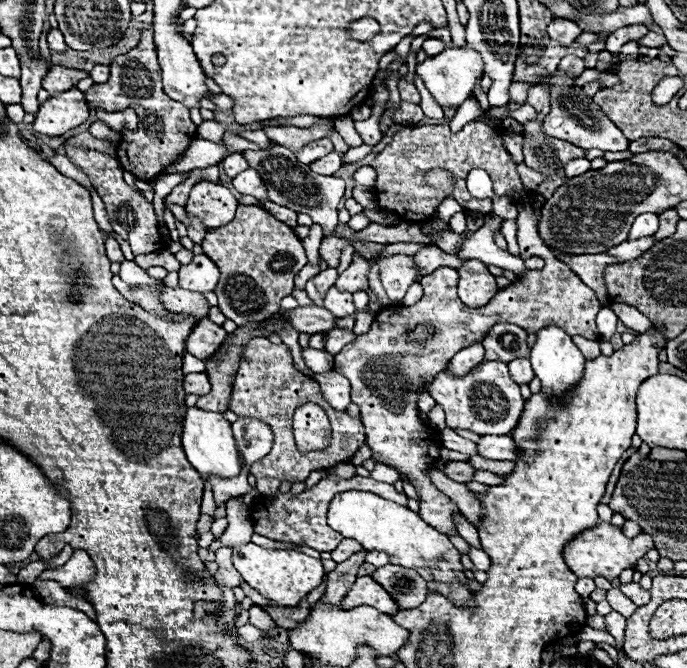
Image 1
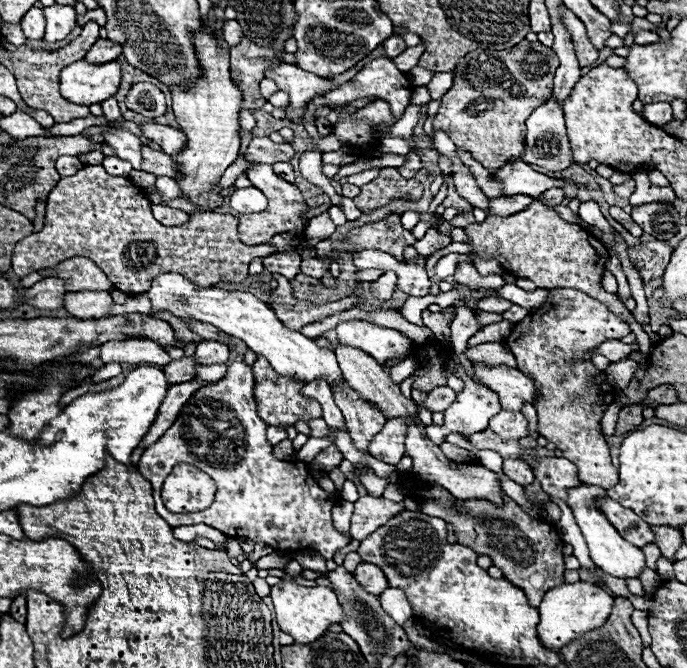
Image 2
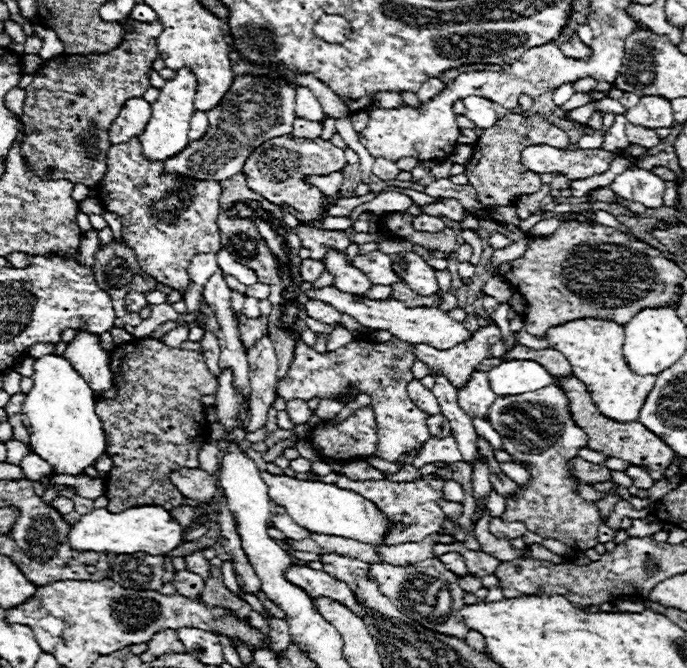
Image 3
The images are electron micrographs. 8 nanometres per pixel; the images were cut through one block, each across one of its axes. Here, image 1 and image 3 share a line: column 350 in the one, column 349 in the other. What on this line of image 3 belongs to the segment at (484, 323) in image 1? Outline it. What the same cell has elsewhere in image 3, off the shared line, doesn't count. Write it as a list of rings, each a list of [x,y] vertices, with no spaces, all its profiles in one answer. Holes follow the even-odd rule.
[[[392,338],[382,344],[354,340],[336,352],[318,354],[314,348],[308,348],[302,340],[298,340],[288,376],[278,384],[278,396],[284,400],[300,398],[306,402],[310,398],[324,400],[324,398],[332,398],[332,396],[344,396],[346,388],[352,384],[354,396],[366,392],[372,398],[370,406],[376,414],[376,428],[378,428],[376,456],[382,460],[396,462],[402,454],[412,452],[414,448],[418,448],[420,444],[424,444],[430,438],[428,426],[426,426],[428,414],[422,412],[420,408],[416,408],[406,394],[408,382],[414,380],[410,368],[416,360],[416,354],[412,352],[410,344],[404,342],[406,348],[396,348],[396,342],[400,344],[402,340]],[[402,354],[404,354],[404,360],[398,360],[398,358],[402,358]]]

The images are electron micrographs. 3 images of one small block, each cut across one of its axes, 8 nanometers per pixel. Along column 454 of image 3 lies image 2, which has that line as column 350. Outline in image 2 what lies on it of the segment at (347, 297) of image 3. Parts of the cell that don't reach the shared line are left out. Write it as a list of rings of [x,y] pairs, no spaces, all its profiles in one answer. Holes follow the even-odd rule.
[[[364,320],[340,322],[336,326],[336,334],[338,334],[340,344],[362,348],[366,354],[374,356],[378,364],[384,364],[398,356],[400,358],[410,356],[412,346],[414,346],[414,340],[400,334],[398,330],[382,328],[372,322],[364,322]]]

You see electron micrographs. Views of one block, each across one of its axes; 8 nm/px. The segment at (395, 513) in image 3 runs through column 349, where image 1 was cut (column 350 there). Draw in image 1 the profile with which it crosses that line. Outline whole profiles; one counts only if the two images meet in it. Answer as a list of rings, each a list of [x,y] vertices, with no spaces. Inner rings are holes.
[[[326,476],[322,478],[316,486],[312,486],[310,490],[304,490],[298,496],[292,494],[280,494],[280,498],[260,498],[258,500],[258,508],[254,508],[252,514],[252,522],[254,522],[254,532],[270,538],[270,540],[280,540],[280,542],[292,542],[292,544],[304,544],[310,546],[318,552],[332,552],[340,540],[342,534],[334,532],[328,524],[326,524],[326,508],[330,504],[330,500],[338,494],[338,492],[346,492],[350,488],[362,488],[366,492],[374,492],[376,496],[386,496],[386,500],[394,500],[402,506],[408,506],[408,498],[404,492],[396,492],[396,488],[392,484],[386,482],[376,482],[372,478],[362,478],[362,476],[354,476],[350,480],[338,478],[338,476]]]

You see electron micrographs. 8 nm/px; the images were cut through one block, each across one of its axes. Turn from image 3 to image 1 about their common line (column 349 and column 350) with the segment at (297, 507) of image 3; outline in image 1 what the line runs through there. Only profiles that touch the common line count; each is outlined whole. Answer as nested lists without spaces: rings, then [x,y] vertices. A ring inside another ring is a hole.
[[[348,490],[336,494],[328,508],[328,524],[344,538],[358,540],[366,550],[390,554],[392,564],[418,570],[418,574],[428,584],[434,582],[434,586],[428,586],[430,592],[442,592],[444,596],[450,596],[450,600],[454,600],[454,604],[458,606],[470,604],[472,590],[464,586],[466,576],[462,574],[464,566],[460,564],[460,552],[450,544],[448,536],[426,524],[410,508],[384,500],[380,496],[376,496],[378,500],[372,498],[372,492],[362,490]]]

